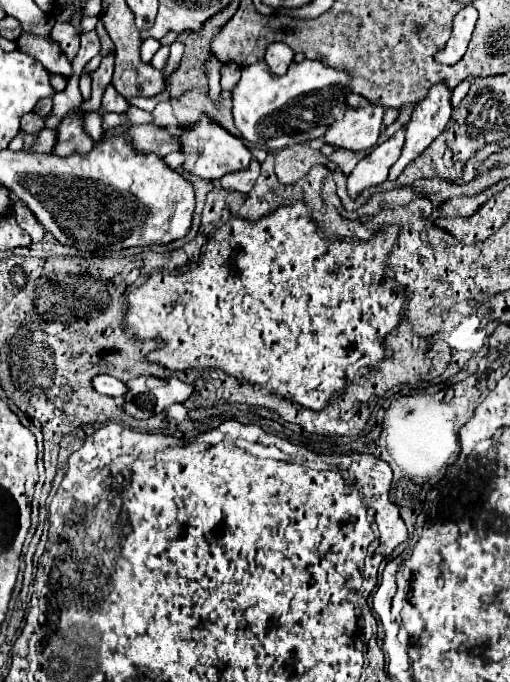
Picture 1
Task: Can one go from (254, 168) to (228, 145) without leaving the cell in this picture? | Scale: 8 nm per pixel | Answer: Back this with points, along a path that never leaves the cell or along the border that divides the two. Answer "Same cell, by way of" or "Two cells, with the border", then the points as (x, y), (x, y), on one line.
Two cells, with the border (217, 183), (219, 179), (222, 178), (222, 176), (231, 174), (232, 172), (239, 172), (240, 170), (248, 169), (250, 162), (253, 160)

